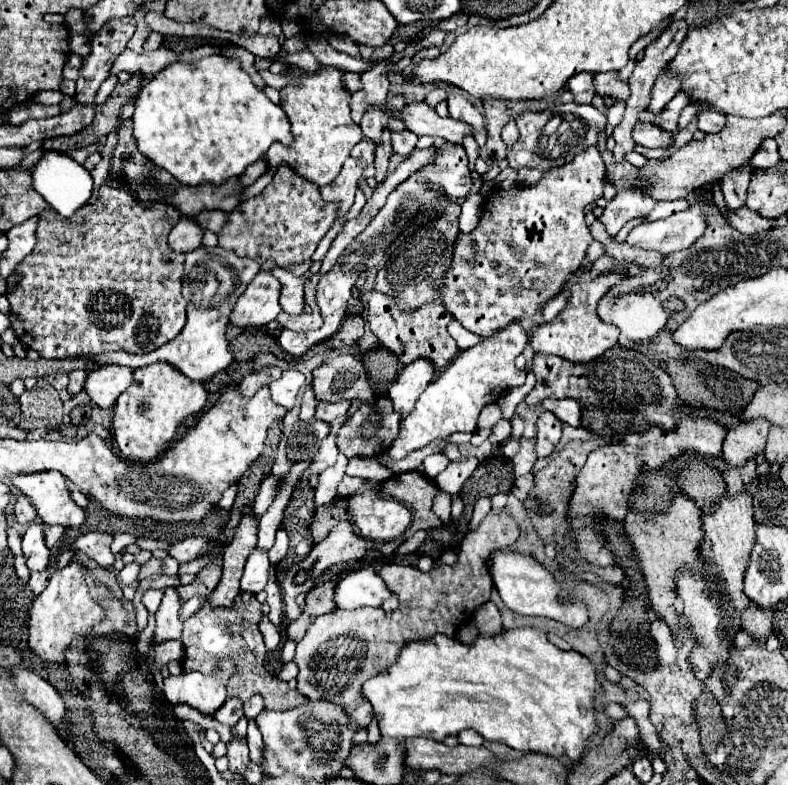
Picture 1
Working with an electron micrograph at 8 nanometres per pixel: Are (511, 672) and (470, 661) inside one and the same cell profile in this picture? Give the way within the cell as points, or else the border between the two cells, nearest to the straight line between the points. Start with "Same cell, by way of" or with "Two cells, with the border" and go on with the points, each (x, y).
Same cell, by way of (490, 672)

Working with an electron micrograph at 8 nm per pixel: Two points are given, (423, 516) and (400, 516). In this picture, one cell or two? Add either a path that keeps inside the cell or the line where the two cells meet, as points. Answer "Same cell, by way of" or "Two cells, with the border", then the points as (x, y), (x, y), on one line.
Two cells, with the border (377, 541), (389, 542), (403, 536), (406, 530), (409, 530), (412, 523), (413, 512), (411, 508), (403, 502), (390, 499)

